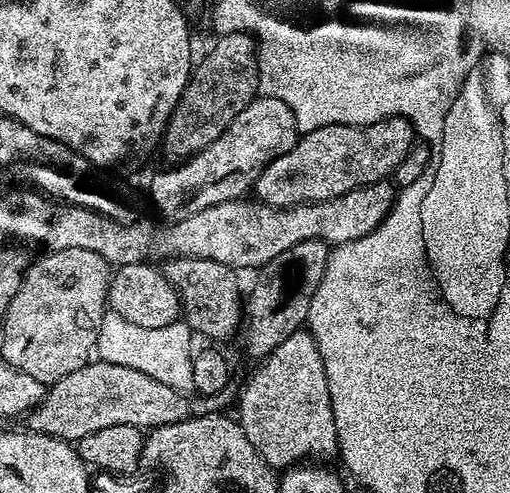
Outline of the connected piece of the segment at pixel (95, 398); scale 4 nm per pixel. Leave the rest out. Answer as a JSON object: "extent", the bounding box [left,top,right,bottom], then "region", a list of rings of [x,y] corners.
{"extent":[27,359,238,443],"region":[[[93,359],[78,367],[78,371],[70,371],[66,379],[47,386],[43,400],[27,414],[27,428],[33,433],[61,437],[69,443],[78,443],[86,435],[94,435],[94,431],[103,431],[105,427],[129,425],[151,431],[191,417],[205,417],[208,413],[227,410],[227,405],[237,400],[238,393],[234,390],[229,387],[214,395],[193,395],[168,387],[150,375],[142,375],[142,371],[134,371],[134,367],[118,367],[118,363]]]}

